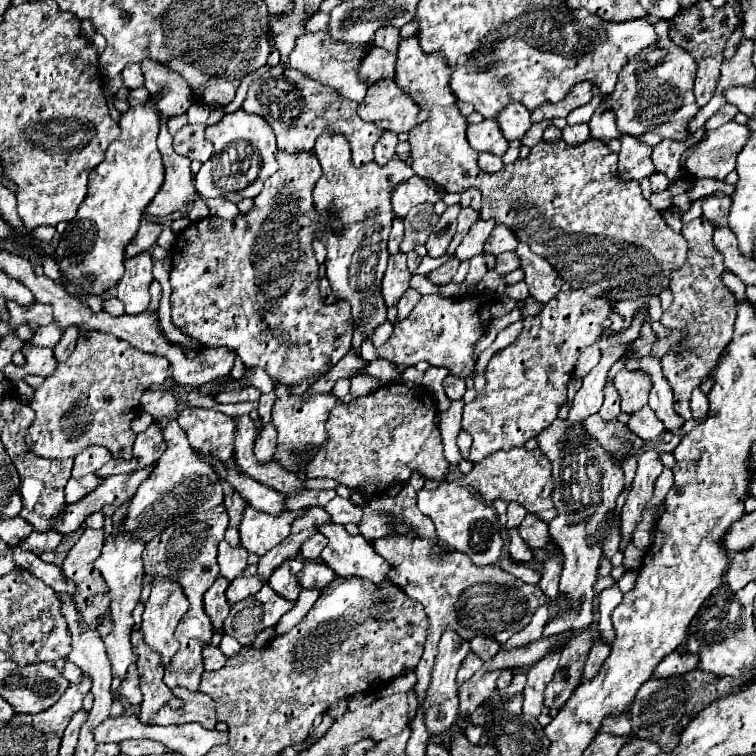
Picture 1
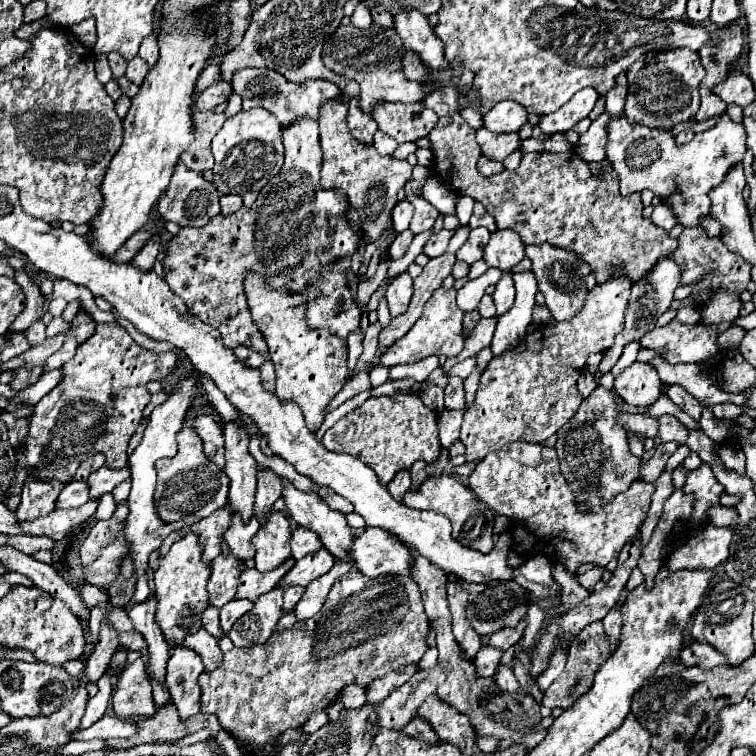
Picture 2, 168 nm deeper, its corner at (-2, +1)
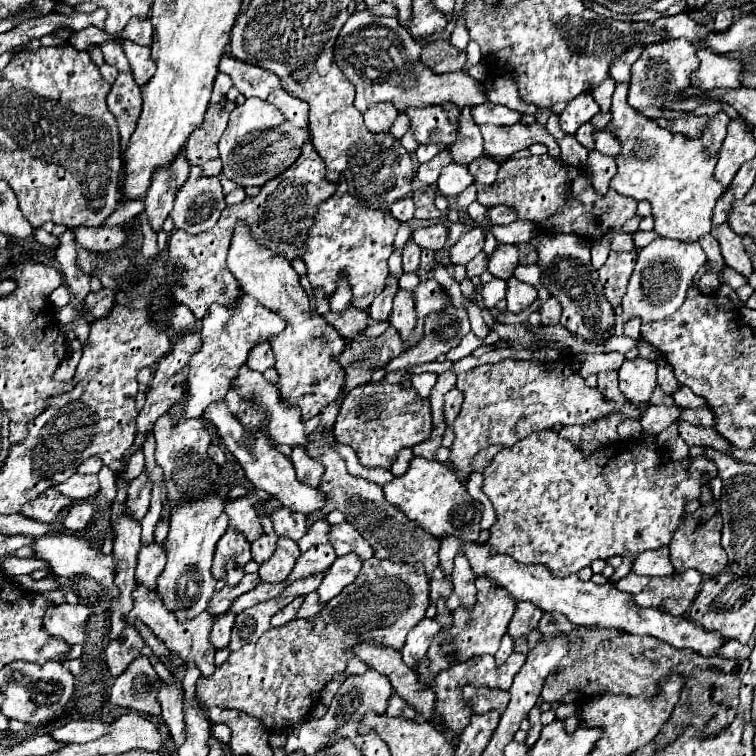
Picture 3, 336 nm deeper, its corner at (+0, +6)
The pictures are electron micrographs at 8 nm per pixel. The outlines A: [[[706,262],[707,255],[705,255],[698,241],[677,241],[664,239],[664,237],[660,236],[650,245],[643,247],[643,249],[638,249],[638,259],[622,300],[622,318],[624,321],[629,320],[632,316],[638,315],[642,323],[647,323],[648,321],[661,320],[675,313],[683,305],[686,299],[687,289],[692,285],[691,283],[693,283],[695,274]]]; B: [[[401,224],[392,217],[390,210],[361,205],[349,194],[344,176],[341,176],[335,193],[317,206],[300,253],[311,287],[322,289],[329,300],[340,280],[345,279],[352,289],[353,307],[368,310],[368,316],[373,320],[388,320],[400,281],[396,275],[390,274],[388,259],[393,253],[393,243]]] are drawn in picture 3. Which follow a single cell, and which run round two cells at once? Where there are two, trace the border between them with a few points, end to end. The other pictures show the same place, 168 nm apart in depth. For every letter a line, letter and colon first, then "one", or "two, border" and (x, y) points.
A: one
B: two, border (390, 274), (386, 277), (382, 290), (367, 307), (368, 309)

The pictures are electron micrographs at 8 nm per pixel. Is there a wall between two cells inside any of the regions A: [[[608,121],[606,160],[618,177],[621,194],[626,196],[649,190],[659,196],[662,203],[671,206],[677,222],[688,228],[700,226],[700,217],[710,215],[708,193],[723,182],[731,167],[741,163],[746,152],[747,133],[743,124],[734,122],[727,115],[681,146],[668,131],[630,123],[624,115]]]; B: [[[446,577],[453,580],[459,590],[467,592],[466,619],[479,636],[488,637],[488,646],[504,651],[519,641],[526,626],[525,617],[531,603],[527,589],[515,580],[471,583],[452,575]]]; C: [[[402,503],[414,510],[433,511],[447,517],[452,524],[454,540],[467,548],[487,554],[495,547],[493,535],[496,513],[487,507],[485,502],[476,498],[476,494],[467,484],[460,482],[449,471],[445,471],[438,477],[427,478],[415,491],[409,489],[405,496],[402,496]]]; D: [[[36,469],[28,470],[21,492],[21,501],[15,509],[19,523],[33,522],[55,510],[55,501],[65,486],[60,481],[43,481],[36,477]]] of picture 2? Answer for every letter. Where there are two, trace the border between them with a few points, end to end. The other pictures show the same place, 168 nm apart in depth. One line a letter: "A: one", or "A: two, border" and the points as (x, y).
A: one
B: two, border (524, 620), (522, 619), (514, 627), (494, 631), (488, 637)
C: one
D: one

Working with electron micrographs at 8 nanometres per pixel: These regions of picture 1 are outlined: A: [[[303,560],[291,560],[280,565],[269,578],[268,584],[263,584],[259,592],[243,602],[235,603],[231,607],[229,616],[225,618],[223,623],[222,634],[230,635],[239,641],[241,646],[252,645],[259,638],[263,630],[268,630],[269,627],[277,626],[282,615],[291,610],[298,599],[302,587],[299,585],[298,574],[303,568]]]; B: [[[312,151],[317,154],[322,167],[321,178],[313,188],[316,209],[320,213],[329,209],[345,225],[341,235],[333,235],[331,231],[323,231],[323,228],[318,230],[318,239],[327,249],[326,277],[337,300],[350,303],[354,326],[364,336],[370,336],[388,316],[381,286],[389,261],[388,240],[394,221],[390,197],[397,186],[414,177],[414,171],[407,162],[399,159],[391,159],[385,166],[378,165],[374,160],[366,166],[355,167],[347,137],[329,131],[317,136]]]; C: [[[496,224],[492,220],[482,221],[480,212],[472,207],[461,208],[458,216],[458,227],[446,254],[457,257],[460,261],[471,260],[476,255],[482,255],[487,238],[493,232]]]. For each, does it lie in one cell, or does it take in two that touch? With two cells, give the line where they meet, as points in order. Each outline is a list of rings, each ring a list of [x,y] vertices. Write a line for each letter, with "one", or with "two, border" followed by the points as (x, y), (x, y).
A: two, border (268, 583), (283, 598), (290, 599), (293, 602)
B: one
C: two, border (479, 217), (468, 228), (454, 250), (454, 255)

